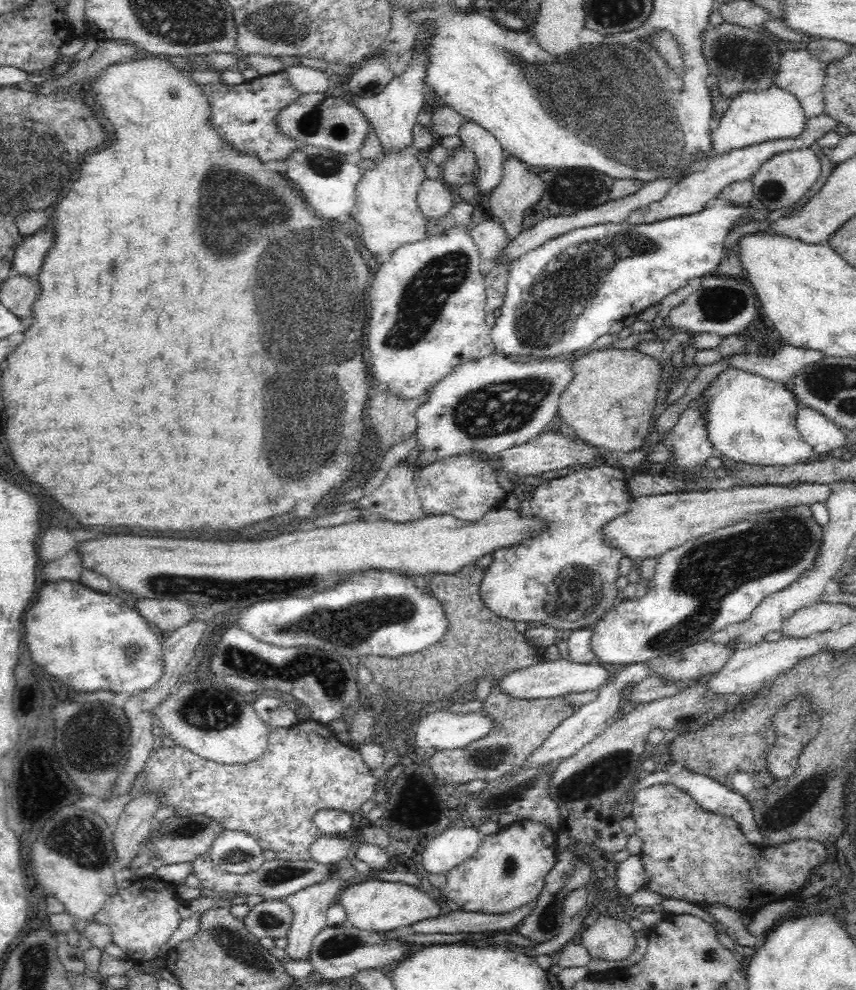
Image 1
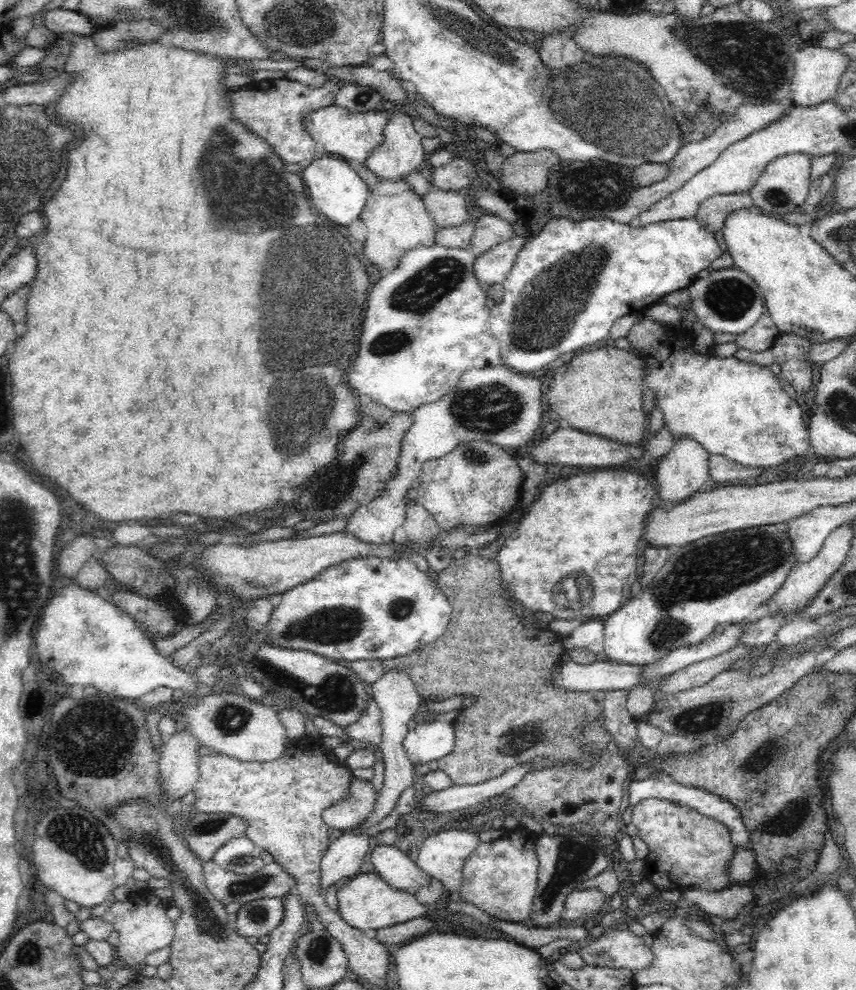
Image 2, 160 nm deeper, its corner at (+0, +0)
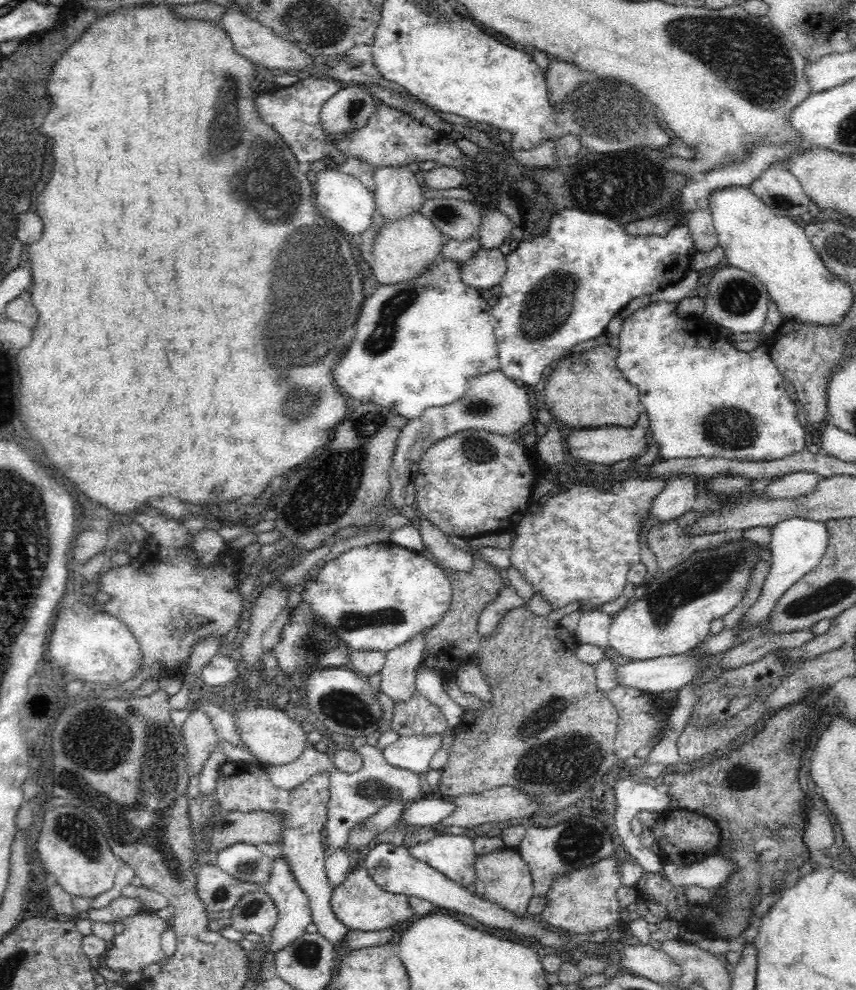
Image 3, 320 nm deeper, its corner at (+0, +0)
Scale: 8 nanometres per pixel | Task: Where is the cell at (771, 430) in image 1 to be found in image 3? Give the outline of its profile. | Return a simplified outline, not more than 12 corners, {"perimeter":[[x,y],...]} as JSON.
{"perimeter":[[678,303],[622,320],[616,366],[665,459],[805,448],[785,378]]}

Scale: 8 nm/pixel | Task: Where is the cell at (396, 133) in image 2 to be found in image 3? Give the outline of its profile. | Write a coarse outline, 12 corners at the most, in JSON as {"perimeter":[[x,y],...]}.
{"perimeter":[[405,166],[373,172],[375,210],[384,223],[427,201]]}

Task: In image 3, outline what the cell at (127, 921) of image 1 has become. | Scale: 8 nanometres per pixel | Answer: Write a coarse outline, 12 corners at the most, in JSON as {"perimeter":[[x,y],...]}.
{"perimeter":[[156,912],[122,918],[108,969],[140,973],[164,958]]}

